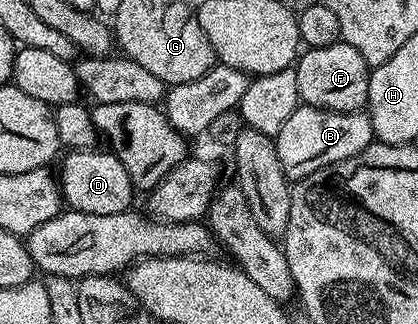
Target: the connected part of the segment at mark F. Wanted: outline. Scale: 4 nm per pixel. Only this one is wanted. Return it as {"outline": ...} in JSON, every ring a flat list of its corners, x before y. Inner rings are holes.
{"outline":[[339,41,303,50,293,70,298,98,305,106,320,107,323,111,360,111,365,108,371,68,352,45]]}

